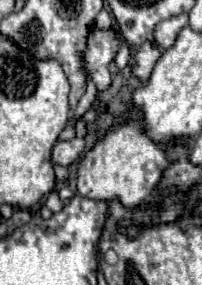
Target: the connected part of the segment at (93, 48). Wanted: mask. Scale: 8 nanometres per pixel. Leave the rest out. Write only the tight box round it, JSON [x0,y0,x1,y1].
[84,29,118,81]

